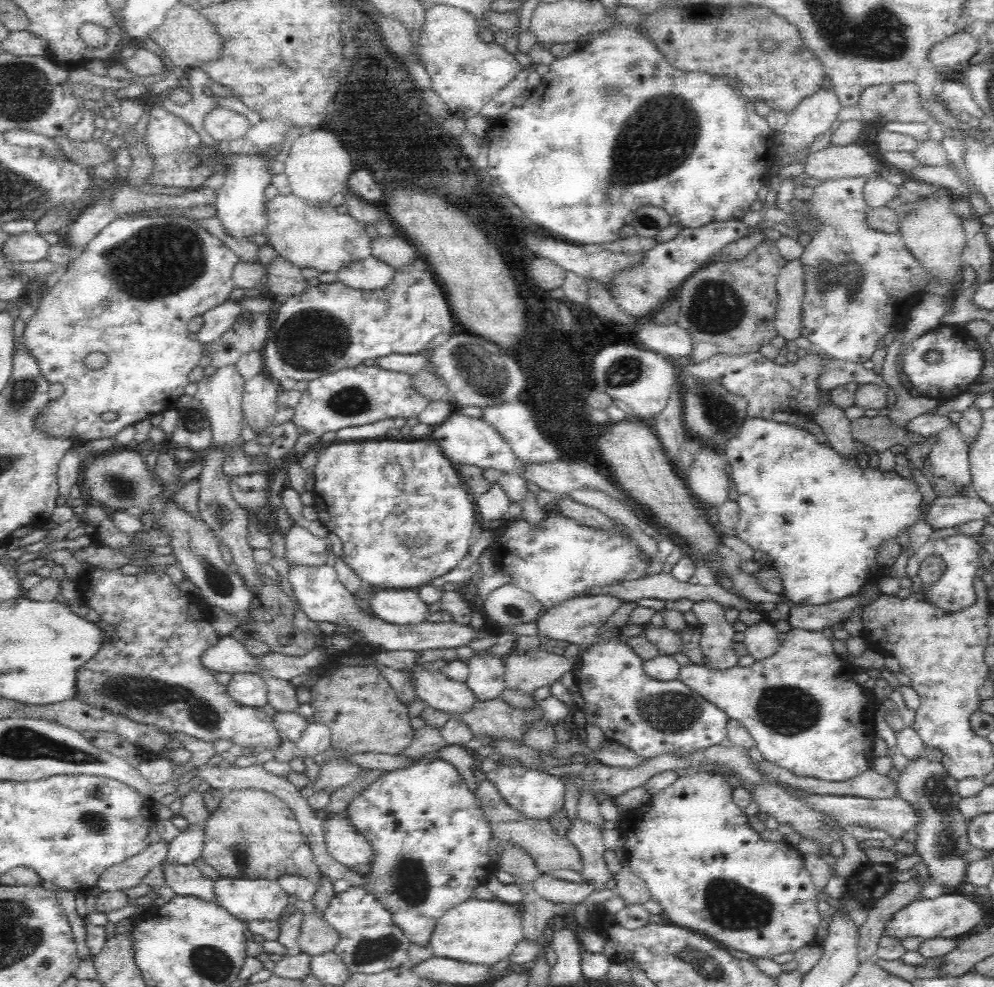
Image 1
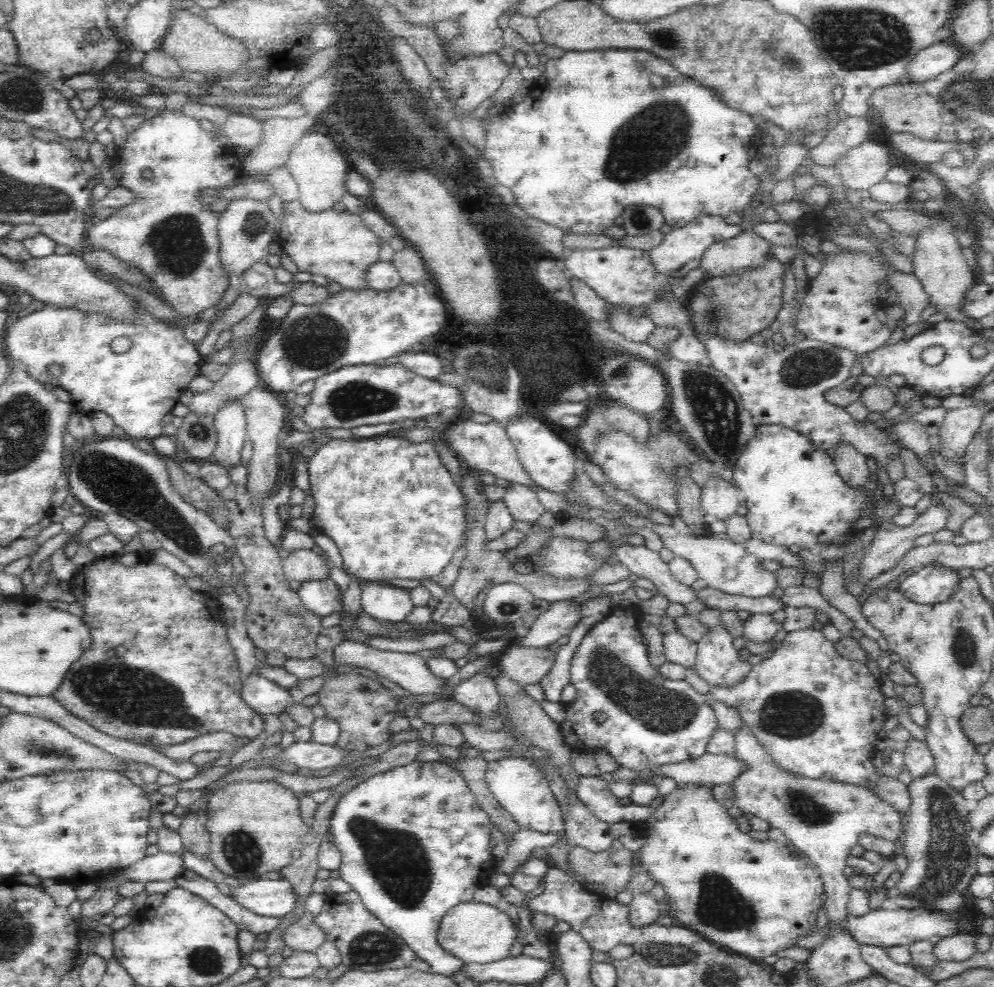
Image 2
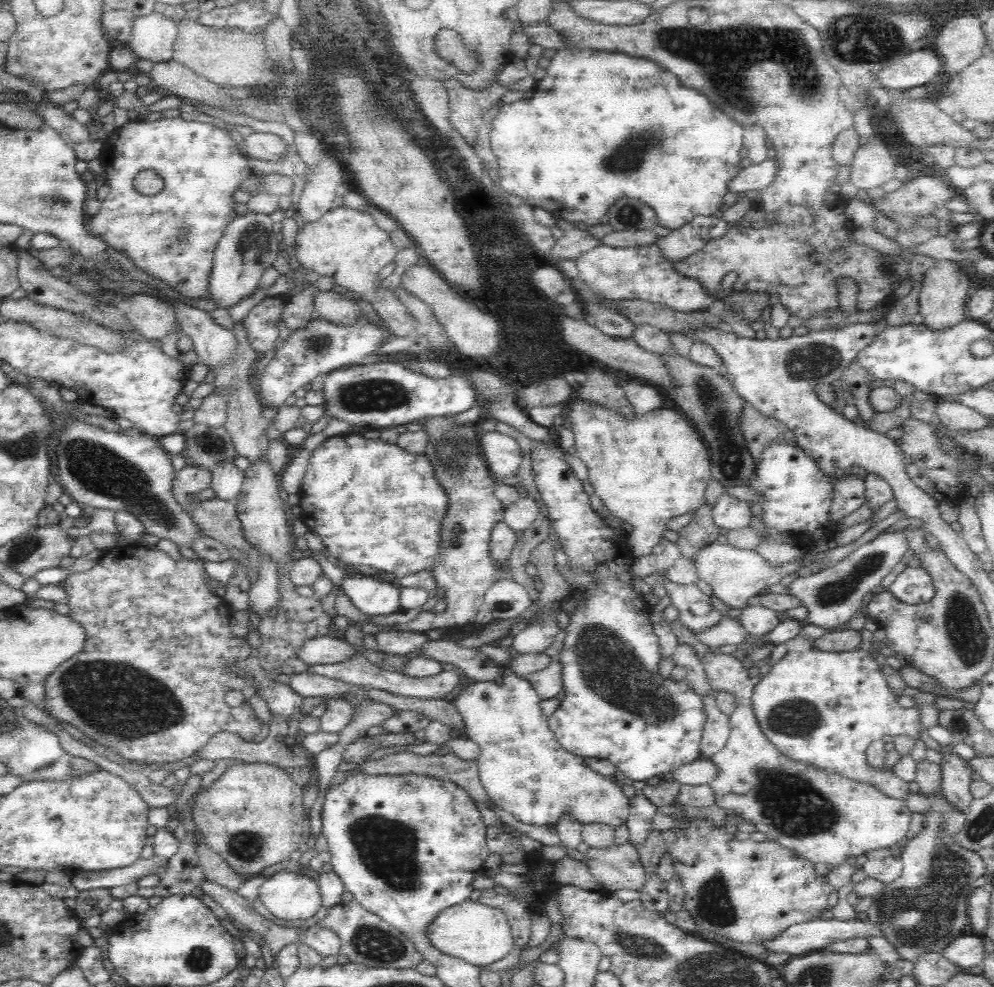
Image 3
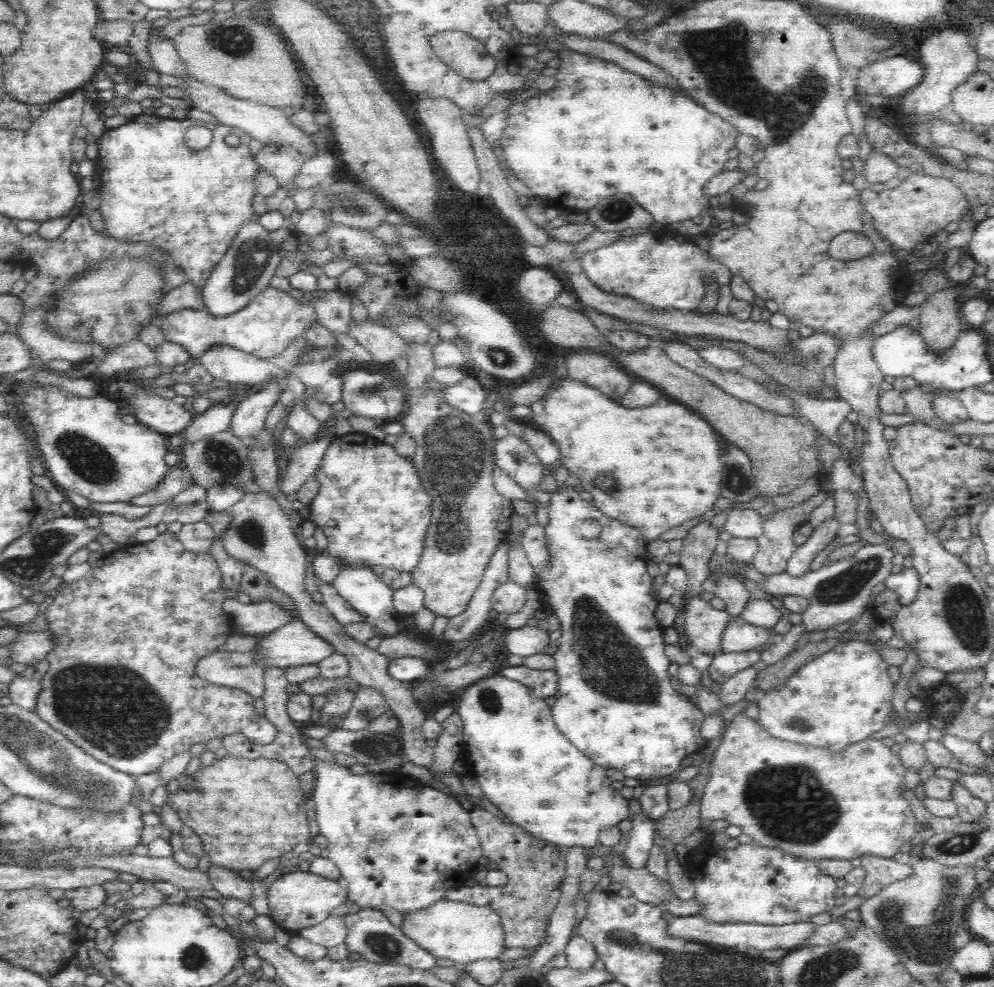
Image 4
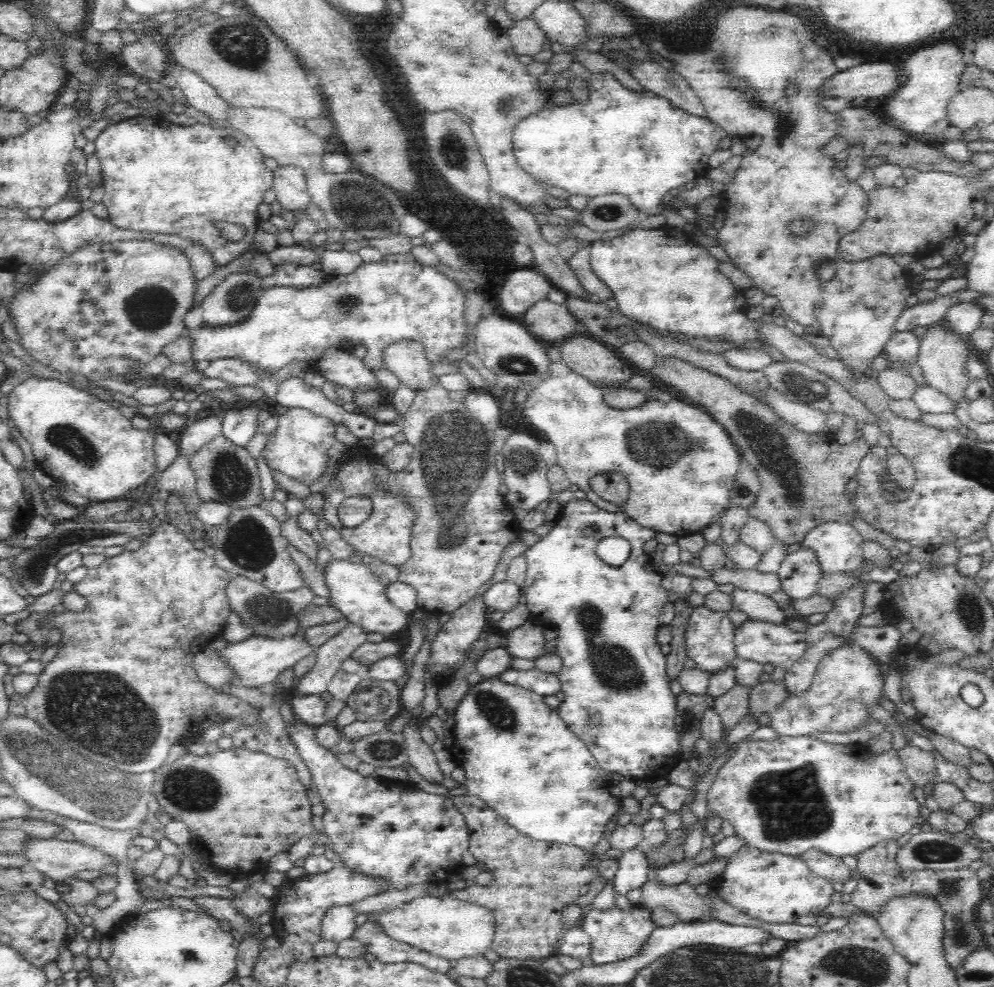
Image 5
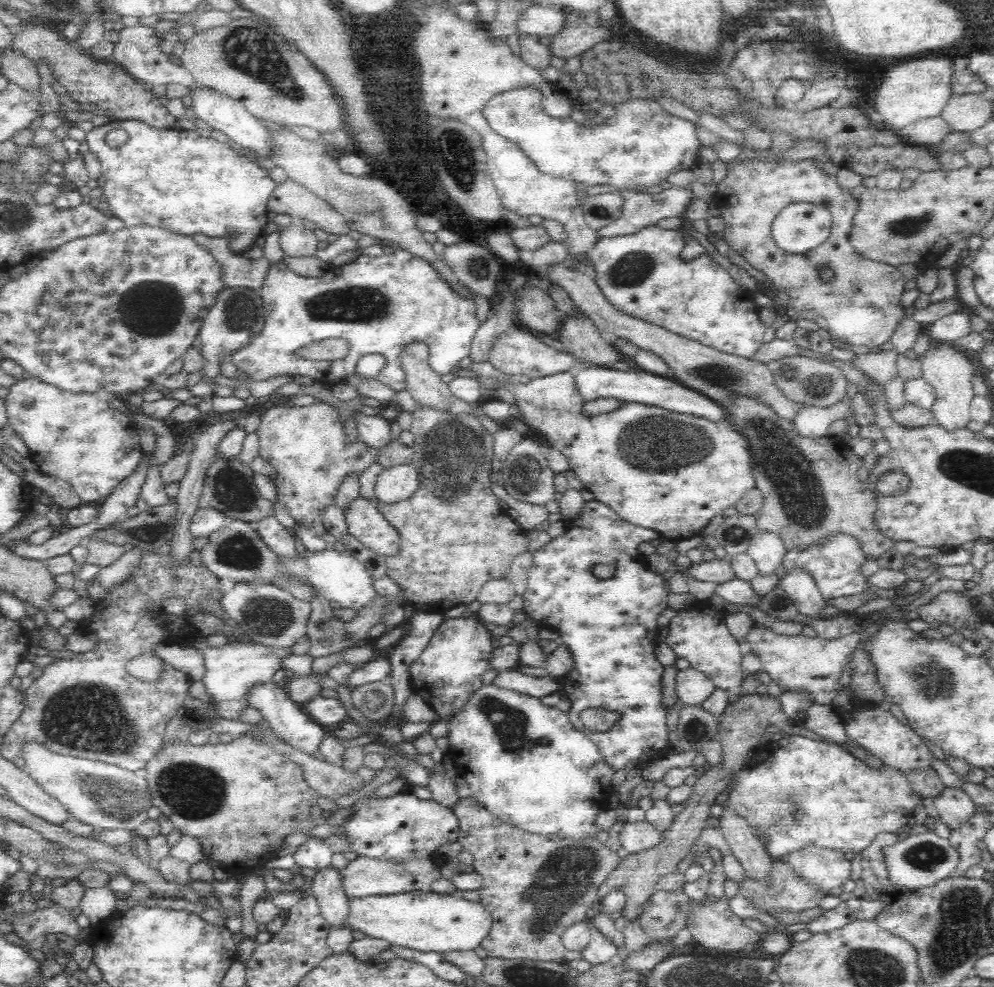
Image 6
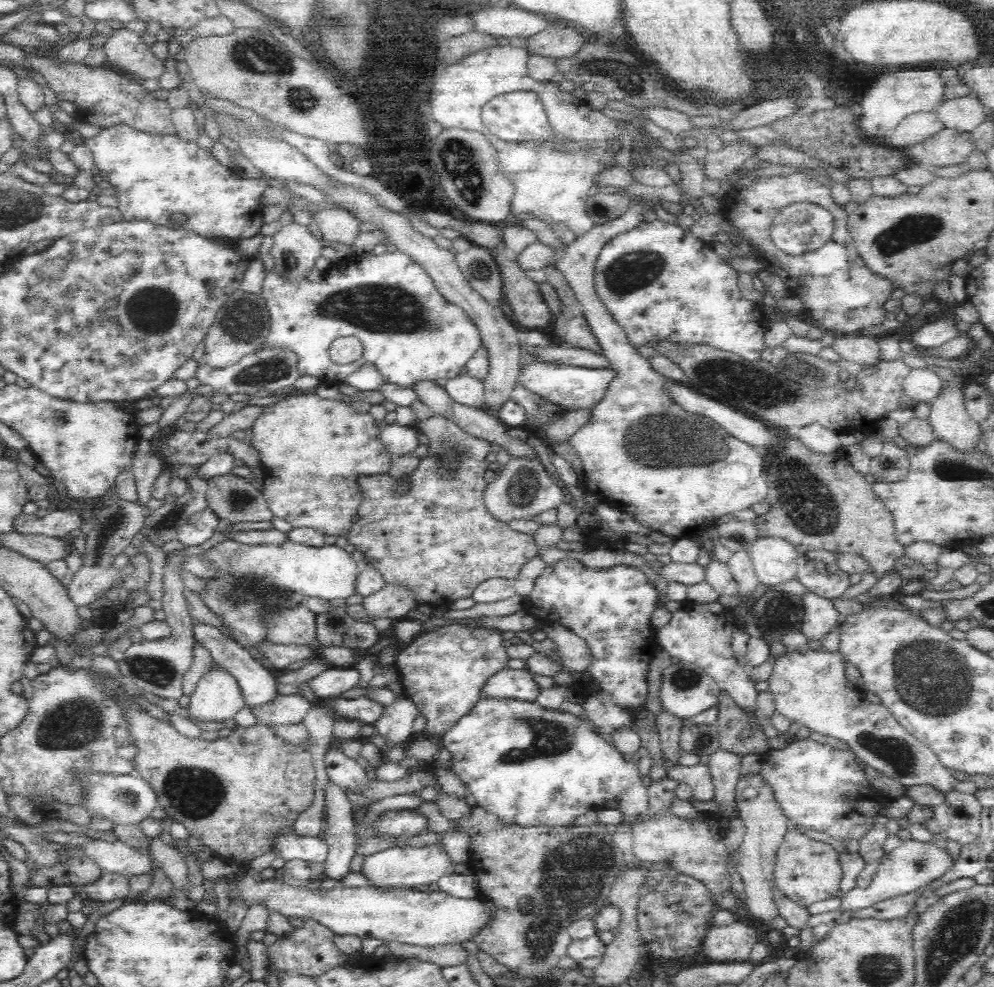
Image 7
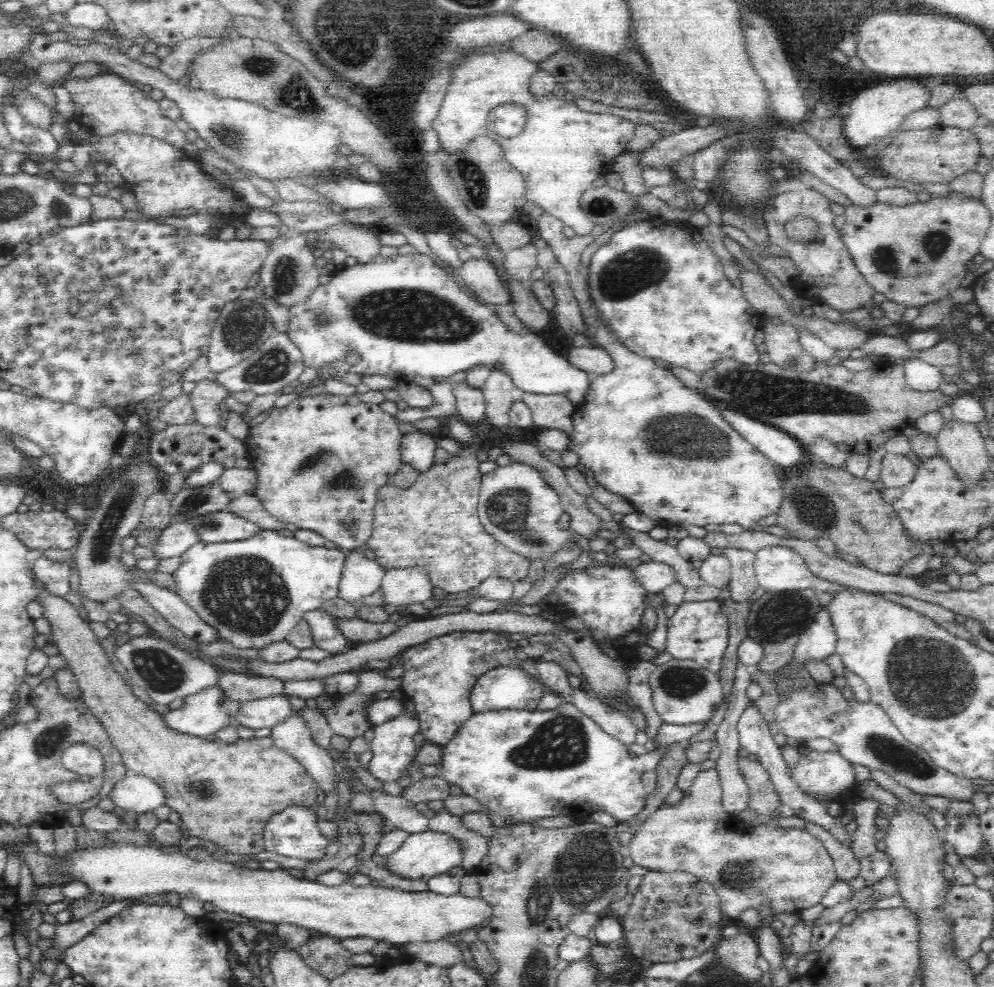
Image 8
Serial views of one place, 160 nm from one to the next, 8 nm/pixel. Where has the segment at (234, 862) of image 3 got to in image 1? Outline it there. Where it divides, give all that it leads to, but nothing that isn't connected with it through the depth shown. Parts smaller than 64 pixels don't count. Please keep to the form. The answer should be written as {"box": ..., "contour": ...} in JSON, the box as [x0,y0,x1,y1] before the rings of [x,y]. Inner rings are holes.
{"box":[201,789,303,881],"contour":[[[260,789],[233,790],[225,793],[217,810],[209,816],[201,857],[220,877],[278,881],[283,876],[297,874],[292,856],[303,838],[300,824],[282,799]]]}

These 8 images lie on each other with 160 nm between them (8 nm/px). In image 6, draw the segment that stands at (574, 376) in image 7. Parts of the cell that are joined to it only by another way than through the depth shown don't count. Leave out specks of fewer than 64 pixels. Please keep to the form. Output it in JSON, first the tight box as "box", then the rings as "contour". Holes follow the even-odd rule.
{"box":[576,367,728,422],"contour":[[[577,367],[576,387],[578,394],[584,401],[612,398],[624,403],[636,402],[646,406],[656,406],[679,414],[690,414],[696,417],[706,418],[712,422],[728,422],[725,411],[721,405],[708,399],[706,395],[684,387],[675,380],[666,380],[666,376],[652,376],[646,372],[618,372],[618,370],[606,370],[606,368]]]}

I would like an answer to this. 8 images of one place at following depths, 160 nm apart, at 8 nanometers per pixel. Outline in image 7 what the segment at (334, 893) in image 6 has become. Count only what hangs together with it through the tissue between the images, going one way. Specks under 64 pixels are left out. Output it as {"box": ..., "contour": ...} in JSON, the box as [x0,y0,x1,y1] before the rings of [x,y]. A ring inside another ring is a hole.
{"box":[322,781,355,889],"contour":[[[330,781],[325,793],[325,819],[322,837],[328,845],[328,857],[322,864],[326,880],[340,881],[334,889],[341,887],[342,880],[349,874],[351,861],[355,858],[355,821],[353,807],[346,793]]]}

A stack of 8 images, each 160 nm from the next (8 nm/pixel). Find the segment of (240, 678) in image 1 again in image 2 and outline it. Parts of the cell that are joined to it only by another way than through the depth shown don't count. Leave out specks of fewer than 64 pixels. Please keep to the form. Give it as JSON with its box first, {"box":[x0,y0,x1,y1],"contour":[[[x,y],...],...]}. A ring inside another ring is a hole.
{"box":[240,672,291,714],"contour":[[[252,672],[240,682],[242,701],[258,711],[258,714],[273,714],[284,711],[284,706],[291,698],[288,689]]]}

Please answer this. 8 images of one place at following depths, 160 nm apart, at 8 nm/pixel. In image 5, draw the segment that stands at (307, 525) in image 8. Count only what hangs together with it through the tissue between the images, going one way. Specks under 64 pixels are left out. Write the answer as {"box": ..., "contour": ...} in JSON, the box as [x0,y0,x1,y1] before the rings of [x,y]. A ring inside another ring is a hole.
{"box":[262,408,337,485],"contour":[[[304,408],[289,409],[286,414],[279,417],[273,438],[267,442],[262,451],[270,467],[273,471],[294,478],[304,485],[318,481],[325,469],[326,452],[335,442],[337,424]]]}

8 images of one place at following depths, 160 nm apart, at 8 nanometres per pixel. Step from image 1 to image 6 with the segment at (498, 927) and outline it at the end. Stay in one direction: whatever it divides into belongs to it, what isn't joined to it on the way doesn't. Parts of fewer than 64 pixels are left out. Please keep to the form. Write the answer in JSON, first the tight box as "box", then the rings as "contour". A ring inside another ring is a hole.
{"box":[347,891,493,952],"contour":[[[434,891],[430,893],[404,893],[358,898],[349,900],[350,916],[347,926],[350,929],[362,930],[366,937],[378,938],[389,944],[400,946],[417,952],[448,952],[474,951],[482,946],[482,941],[488,936],[493,920],[486,907],[472,897],[462,897],[459,893],[447,896]]]}

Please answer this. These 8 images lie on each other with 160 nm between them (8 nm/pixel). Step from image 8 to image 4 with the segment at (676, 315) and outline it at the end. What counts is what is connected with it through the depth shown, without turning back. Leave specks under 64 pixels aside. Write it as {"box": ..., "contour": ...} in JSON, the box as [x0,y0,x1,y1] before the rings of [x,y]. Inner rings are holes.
{"box":[576,231,734,315],"contour":[[[662,231],[624,237],[622,240],[588,250],[576,257],[588,280],[606,293],[630,297],[638,302],[652,304],[656,308],[674,308],[697,312],[704,298],[704,284],[711,274],[719,285],[716,297],[716,314],[728,315],[728,304],[734,300],[730,292],[733,274],[720,263],[710,259],[700,244],[684,241],[683,235],[670,236]]]}

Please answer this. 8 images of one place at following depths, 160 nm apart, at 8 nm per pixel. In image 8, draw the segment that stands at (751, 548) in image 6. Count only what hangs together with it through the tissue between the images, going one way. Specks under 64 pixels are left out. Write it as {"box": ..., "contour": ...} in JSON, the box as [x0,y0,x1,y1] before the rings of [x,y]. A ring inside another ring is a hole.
{"box":[753,545,975,643],"contour":[[[785,545],[760,548],[753,567],[757,583],[768,593],[810,589],[833,595],[852,589],[812,574],[804,559]],[[866,592],[872,593],[872,595],[876,595],[876,597],[880,597],[882,599],[886,599],[890,602],[898,603],[900,606],[905,606],[910,610],[918,611],[921,616],[932,620],[937,626],[940,626],[942,629],[948,631],[950,634],[956,635],[960,638],[965,638],[967,641],[971,640],[972,643],[975,642],[972,639],[972,635],[966,631],[963,624],[956,623],[955,615],[950,612],[947,608],[942,608],[942,606],[938,606],[937,604],[932,604],[931,602],[926,602],[923,600],[918,600],[917,598],[912,598],[911,596],[902,596],[901,594],[894,594],[893,592]]]}

